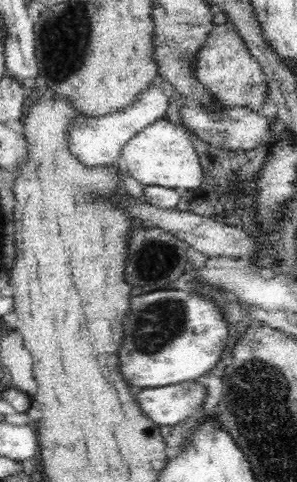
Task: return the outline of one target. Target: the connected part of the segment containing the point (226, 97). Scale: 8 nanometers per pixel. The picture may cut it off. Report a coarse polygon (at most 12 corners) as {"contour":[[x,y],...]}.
{"contour":[[228,18],[198,56],[198,77],[228,106],[261,109],[264,65]]}

